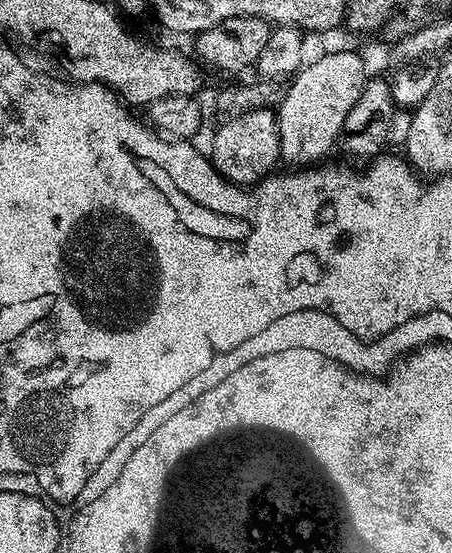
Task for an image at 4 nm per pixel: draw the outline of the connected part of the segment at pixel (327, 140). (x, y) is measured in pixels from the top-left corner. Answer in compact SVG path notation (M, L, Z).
M330 52L327 56L322 56L319 60L314 60L309 64L310 61L289 81L290 89L287 90L282 105L276 108L280 130L281 159L285 163L287 160L290 163L287 165L290 166L314 166L329 157L326 155L333 150L334 144L336 148L339 143L342 127L348 118L348 110L356 106L356 98L360 98L368 79L365 62L354 52Z

